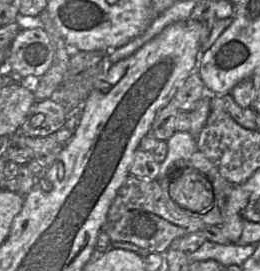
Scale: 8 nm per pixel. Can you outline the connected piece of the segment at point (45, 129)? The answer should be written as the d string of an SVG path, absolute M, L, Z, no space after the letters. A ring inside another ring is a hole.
M56 96L36 101L29 109L27 118L25 117L17 132L33 138L51 136L64 127L66 114L66 109L56 101ZM37 114L42 115L44 120L39 126L35 127L31 124L31 119Z

